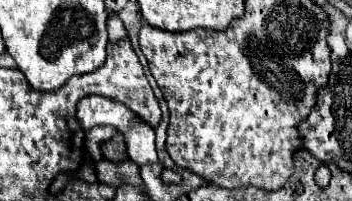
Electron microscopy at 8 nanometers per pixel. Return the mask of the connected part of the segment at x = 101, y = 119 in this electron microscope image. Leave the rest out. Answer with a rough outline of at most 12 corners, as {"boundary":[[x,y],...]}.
{"boundary":[[105,96],[77,102],[87,132],[111,125],[123,132],[139,166],[157,162],[155,132],[135,112]]}

